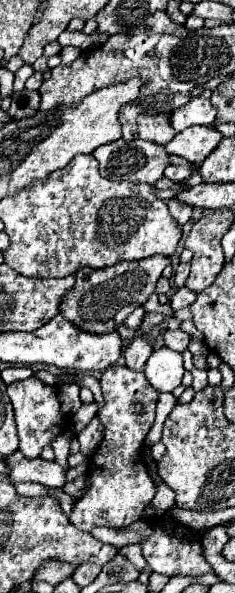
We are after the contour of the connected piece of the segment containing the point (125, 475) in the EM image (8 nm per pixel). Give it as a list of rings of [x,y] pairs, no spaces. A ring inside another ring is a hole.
[[[126,365],[108,367],[100,379],[104,407],[98,411],[104,425],[102,447],[96,449],[90,461],[88,477],[92,481],[90,489],[74,503],[70,513],[70,523],[82,531],[90,531],[92,525],[106,525],[114,529],[128,527],[130,523],[142,519],[142,511],[156,495],[156,485],[148,477],[146,465],[140,459],[140,447],[154,423],[154,409],[158,393],[150,387],[144,373],[130,371]],[[140,403],[142,411],[136,413],[134,405]]]

